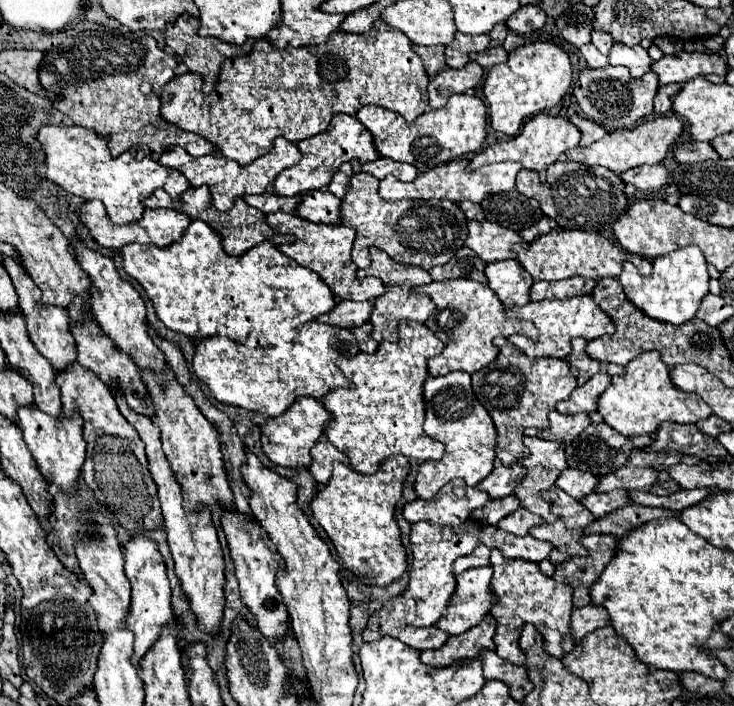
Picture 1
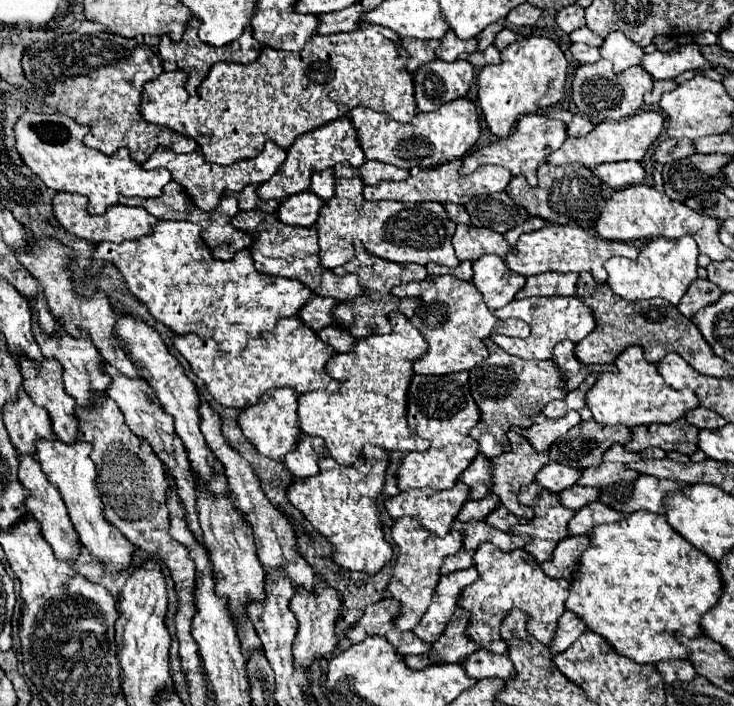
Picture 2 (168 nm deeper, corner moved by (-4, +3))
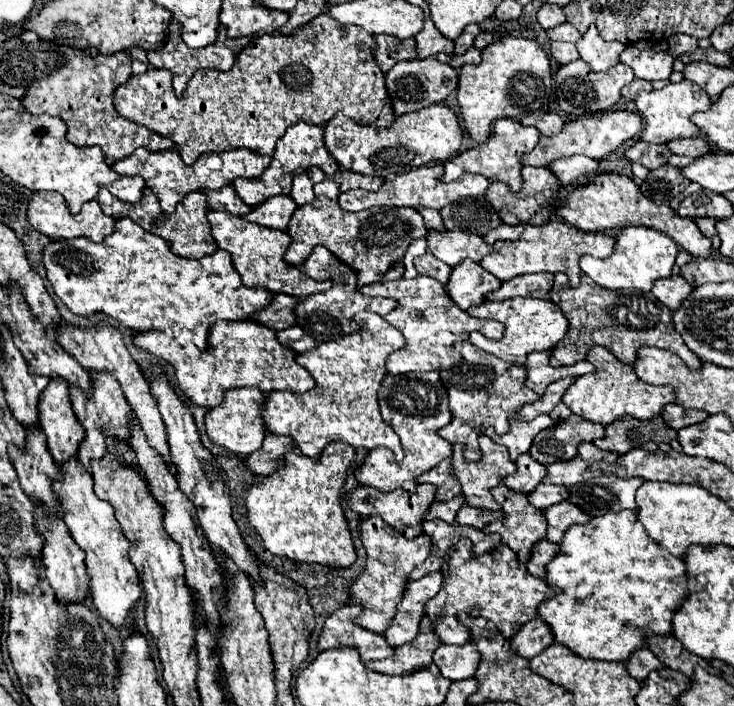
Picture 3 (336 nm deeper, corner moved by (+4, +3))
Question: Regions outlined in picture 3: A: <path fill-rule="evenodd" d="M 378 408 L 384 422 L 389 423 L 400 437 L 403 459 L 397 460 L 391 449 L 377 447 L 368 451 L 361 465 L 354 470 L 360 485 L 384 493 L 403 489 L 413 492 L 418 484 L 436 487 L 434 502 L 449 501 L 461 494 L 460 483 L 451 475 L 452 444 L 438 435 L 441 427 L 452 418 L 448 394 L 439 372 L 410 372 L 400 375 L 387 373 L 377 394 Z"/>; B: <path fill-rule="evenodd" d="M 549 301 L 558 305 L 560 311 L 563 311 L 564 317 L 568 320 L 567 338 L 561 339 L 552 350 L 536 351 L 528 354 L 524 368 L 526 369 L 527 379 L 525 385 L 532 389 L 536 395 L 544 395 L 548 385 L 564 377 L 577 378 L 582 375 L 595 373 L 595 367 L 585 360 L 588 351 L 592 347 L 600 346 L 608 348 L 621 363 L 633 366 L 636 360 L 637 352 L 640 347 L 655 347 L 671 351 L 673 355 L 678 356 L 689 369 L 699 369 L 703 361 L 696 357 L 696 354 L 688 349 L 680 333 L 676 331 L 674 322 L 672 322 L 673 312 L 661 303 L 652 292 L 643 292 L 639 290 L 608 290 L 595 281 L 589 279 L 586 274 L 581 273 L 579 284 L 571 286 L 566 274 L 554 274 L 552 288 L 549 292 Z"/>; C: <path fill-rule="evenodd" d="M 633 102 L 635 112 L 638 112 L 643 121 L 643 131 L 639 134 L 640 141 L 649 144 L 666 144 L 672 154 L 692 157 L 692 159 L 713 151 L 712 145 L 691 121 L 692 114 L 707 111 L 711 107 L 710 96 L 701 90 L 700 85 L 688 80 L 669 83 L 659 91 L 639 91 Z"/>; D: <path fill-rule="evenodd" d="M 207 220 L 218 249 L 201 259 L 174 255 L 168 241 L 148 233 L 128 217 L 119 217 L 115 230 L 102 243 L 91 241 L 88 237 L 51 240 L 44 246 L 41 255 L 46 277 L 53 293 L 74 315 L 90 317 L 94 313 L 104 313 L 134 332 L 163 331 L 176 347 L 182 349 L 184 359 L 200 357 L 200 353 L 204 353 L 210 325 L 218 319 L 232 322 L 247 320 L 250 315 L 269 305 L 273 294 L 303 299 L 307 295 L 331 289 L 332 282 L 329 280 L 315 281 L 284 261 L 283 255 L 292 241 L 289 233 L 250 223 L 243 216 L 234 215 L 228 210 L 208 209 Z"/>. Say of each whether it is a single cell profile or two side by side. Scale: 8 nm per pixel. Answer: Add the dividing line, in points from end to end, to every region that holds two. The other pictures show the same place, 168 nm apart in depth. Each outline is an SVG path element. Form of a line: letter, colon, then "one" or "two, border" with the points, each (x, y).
A: two, border (450, 458), (444, 458), (426, 470), (417, 479), (418, 483)
B: two, border (551, 350), (548, 361), (553, 366), (572, 364), (579, 360), (584, 360)
C: two, border (701, 135), (676, 138), (664, 143)
D: two, border (218, 249), (223, 249), (229, 255), (231, 264), (243, 284), (260, 286), (272, 294)

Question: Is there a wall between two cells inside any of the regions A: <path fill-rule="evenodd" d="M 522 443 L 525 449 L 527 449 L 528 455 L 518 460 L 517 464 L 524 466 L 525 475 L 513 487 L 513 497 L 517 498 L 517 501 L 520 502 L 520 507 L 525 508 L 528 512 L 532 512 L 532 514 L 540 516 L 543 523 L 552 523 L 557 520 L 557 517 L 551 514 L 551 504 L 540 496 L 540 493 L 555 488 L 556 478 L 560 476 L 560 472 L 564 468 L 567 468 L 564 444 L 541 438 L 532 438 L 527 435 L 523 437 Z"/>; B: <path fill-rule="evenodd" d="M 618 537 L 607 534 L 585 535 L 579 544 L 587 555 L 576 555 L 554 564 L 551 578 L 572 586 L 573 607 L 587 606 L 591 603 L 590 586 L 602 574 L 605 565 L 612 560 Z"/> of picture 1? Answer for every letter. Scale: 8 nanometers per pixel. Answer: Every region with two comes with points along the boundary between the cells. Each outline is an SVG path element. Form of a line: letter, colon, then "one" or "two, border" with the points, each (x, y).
A: one
B: one

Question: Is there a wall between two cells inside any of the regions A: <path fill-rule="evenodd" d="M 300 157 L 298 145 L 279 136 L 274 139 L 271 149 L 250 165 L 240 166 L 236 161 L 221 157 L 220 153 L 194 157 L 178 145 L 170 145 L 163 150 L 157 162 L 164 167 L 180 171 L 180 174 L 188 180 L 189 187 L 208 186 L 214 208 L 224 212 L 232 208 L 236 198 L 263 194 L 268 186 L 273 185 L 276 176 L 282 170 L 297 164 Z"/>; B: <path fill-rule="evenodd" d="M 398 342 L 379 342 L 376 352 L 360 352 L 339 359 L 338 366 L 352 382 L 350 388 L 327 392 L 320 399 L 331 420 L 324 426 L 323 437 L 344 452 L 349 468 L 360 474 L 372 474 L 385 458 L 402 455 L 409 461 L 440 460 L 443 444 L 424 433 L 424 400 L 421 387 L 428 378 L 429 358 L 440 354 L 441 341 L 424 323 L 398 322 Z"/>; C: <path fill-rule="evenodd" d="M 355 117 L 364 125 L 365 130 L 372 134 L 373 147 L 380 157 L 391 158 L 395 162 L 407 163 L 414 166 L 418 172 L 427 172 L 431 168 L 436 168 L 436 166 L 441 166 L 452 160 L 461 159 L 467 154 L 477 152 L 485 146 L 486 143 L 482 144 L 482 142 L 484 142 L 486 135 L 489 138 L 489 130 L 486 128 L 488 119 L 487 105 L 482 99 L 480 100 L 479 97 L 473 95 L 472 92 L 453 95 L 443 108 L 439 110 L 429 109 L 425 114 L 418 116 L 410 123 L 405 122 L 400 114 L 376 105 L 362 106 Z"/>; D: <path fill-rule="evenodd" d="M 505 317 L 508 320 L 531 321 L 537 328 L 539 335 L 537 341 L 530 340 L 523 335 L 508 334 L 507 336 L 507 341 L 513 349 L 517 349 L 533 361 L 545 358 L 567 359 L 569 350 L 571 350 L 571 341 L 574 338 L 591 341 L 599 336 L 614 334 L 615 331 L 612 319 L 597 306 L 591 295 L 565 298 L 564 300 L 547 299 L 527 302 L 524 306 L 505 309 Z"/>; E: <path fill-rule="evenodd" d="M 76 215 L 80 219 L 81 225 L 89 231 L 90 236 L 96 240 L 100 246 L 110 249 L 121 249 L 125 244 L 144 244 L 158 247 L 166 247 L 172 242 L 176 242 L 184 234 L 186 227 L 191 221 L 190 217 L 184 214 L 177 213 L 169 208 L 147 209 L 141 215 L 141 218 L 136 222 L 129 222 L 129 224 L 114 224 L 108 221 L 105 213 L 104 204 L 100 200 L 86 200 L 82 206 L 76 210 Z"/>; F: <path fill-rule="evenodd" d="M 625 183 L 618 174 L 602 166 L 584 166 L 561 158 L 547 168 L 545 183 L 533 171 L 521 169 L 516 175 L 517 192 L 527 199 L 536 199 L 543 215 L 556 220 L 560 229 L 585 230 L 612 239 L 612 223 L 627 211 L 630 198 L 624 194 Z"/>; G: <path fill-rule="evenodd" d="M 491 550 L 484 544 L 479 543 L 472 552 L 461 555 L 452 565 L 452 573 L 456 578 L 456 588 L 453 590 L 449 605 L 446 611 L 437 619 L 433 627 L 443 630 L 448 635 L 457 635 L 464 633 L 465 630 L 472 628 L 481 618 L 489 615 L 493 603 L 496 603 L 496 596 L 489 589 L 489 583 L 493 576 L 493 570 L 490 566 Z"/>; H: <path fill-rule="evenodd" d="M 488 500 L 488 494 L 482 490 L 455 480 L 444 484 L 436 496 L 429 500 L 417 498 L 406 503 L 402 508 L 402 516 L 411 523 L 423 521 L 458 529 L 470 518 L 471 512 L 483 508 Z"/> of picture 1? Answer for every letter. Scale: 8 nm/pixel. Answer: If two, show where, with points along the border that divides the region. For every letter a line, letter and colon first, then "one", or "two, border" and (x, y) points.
A: one
B: one
C: one
D: one
E: one
F: one
G: two, border (489, 566), (471, 567), (455, 575)
H: one

